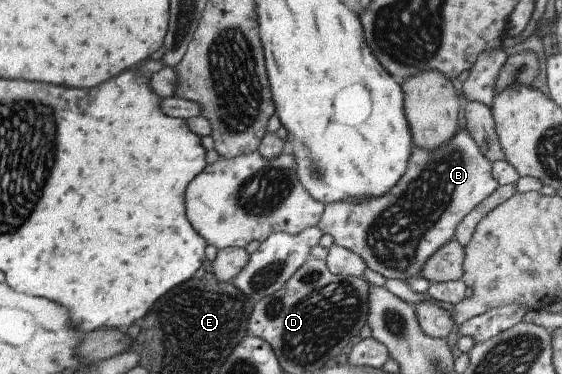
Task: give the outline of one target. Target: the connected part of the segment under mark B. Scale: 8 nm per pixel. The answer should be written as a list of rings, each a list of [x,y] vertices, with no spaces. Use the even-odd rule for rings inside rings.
[[[458,127],[449,141],[433,149],[412,144],[404,178],[379,197],[354,197],[347,198],[347,201],[328,203],[317,227],[323,234],[333,236],[334,245],[358,254],[370,270],[387,279],[406,280],[410,276],[419,275],[427,258],[448,241],[454,240],[458,223],[492,194],[498,185],[493,175],[493,161],[482,154],[468,130]]]

